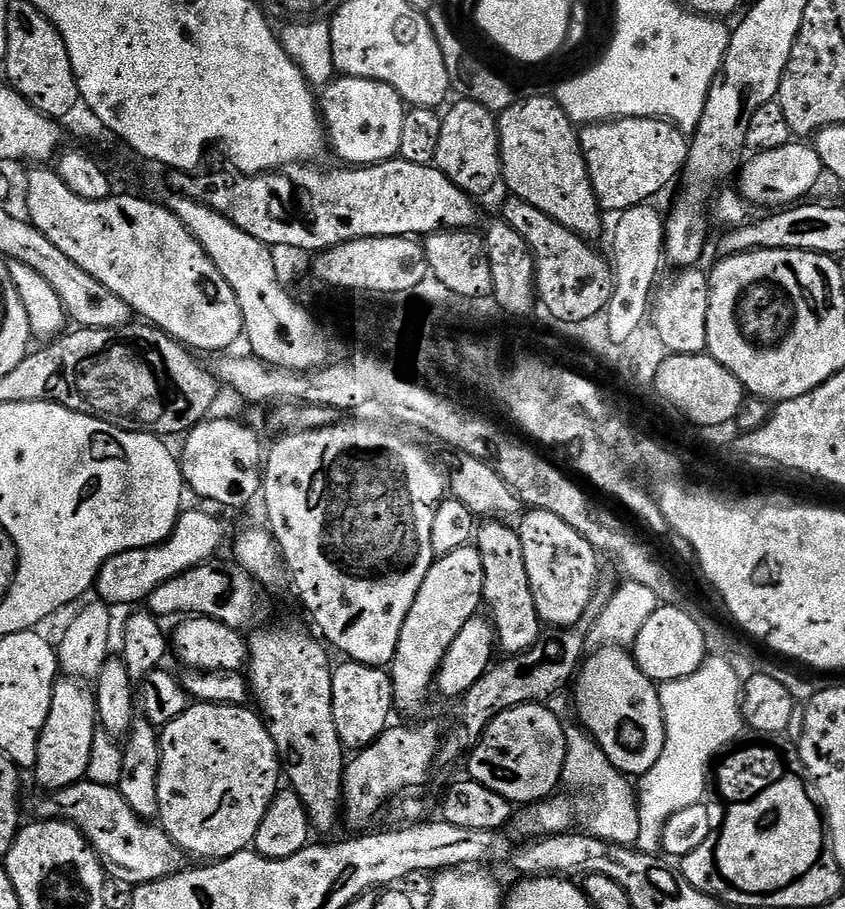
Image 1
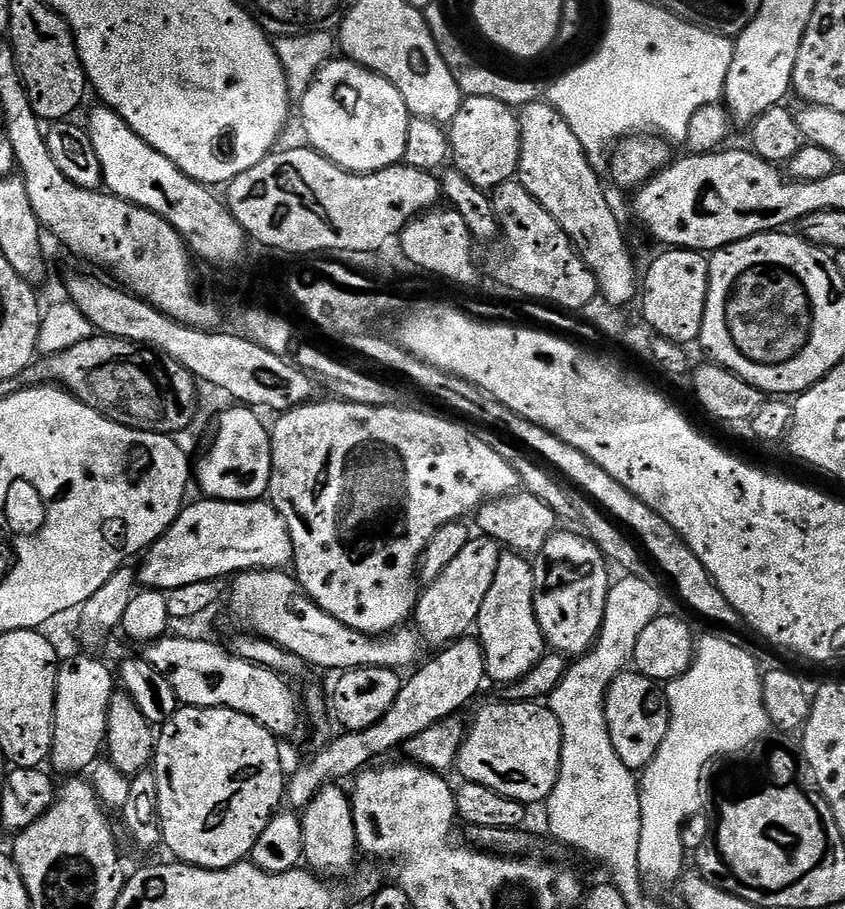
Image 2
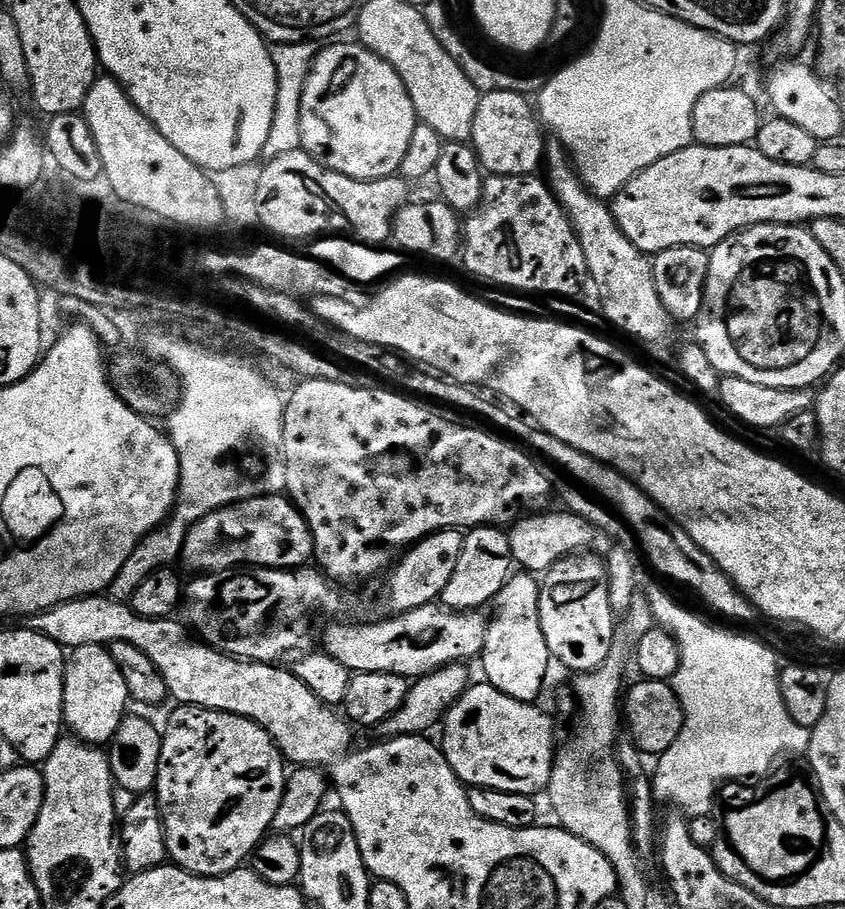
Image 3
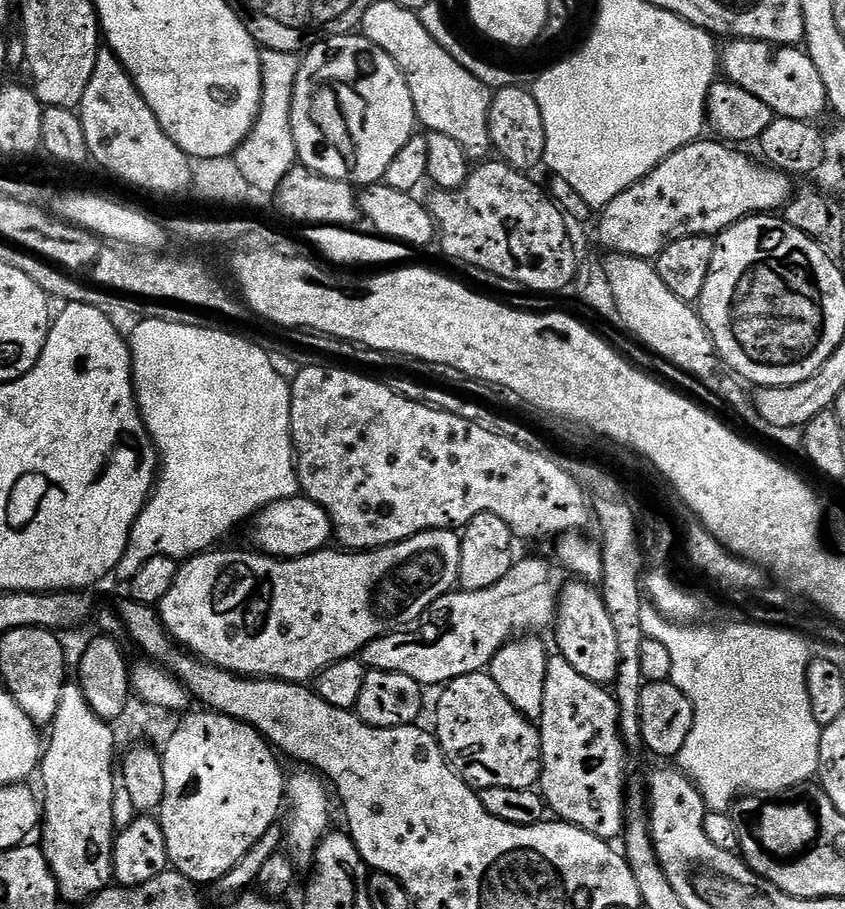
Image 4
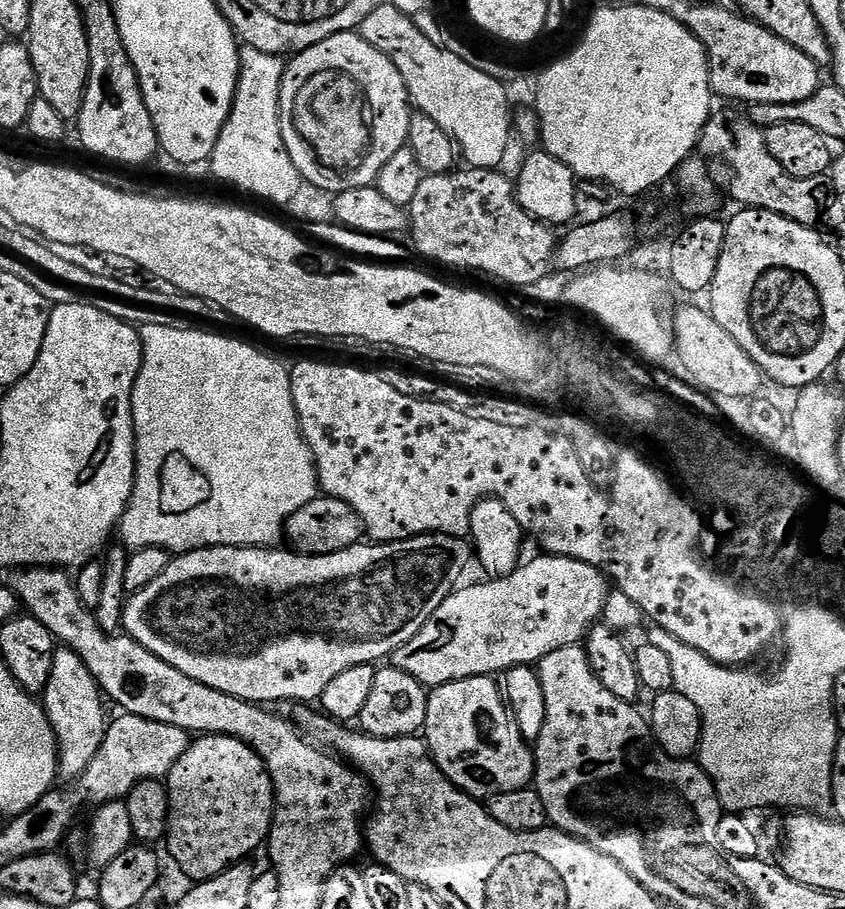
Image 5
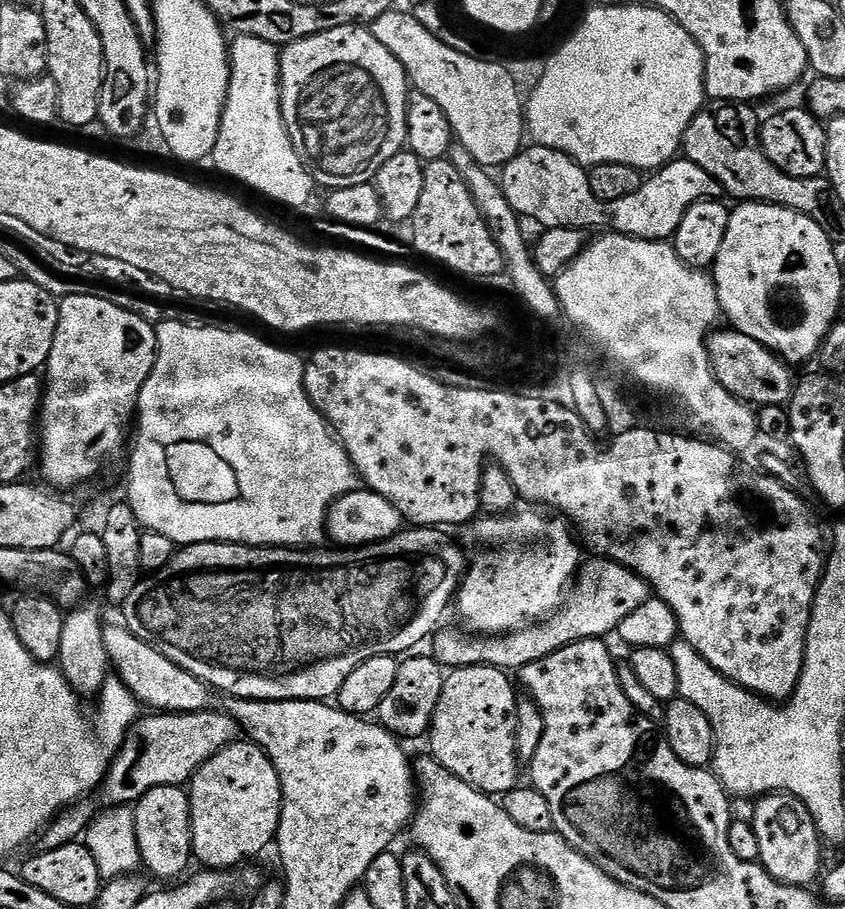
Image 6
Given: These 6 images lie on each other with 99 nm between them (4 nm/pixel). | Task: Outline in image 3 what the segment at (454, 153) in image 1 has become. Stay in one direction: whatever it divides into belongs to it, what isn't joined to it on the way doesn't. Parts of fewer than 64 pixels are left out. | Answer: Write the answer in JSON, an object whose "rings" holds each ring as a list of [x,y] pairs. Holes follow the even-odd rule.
{"rings":[[[500,90],[500,91],[490,91],[488,93],[483,93],[479,100],[478,111],[474,116],[474,126],[471,127],[471,145],[476,152],[476,156],[480,160],[481,168],[484,169],[485,173],[493,176],[527,176],[533,175],[538,169],[536,169],[539,164],[543,163],[545,154],[546,154],[546,140],[543,140],[542,134],[544,135],[539,117],[537,116],[535,107],[532,106],[528,102],[529,97],[525,93],[516,92],[516,91],[508,91],[508,90]]]}

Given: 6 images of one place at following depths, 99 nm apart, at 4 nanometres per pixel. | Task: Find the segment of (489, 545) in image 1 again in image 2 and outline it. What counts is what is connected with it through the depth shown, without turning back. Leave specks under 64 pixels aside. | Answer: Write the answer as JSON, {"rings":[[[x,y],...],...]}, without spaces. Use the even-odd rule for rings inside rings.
{"rings":[[[501,551],[494,586],[486,593],[482,610],[478,610],[475,635],[484,651],[487,679],[511,686],[520,681],[546,654],[546,643],[538,618],[535,617],[535,574],[533,561],[518,552]]]}

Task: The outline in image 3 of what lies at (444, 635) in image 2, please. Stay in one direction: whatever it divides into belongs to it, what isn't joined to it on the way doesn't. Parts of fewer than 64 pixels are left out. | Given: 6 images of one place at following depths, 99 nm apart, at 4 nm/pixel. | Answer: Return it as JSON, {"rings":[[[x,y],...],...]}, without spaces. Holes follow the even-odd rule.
{"rings":[[[496,526],[473,528],[464,537],[462,554],[458,554],[458,566],[454,566],[454,575],[446,582],[439,603],[456,612],[474,612],[483,609],[483,604],[491,605],[496,596],[514,575],[514,561],[507,531]]]}

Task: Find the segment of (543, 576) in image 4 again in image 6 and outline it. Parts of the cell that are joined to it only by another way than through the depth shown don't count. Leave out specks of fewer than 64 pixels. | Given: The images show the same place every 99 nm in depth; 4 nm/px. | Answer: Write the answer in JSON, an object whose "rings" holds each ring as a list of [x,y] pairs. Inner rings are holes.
{"rings":[[[604,562],[601,568],[594,569],[585,578],[584,585],[573,596],[571,593],[567,603],[559,611],[553,612],[547,620],[499,636],[481,636],[469,634],[459,627],[456,627],[457,629],[445,627],[435,633],[430,652],[448,670],[469,668],[471,664],[484,664],[487,668],[519,670],[530,662],[538,662],[579,640],[598,640],[608,638],[610,634],[612,636],[622,620],[649,598],[650,585],[638,573],[620,564]]]}

